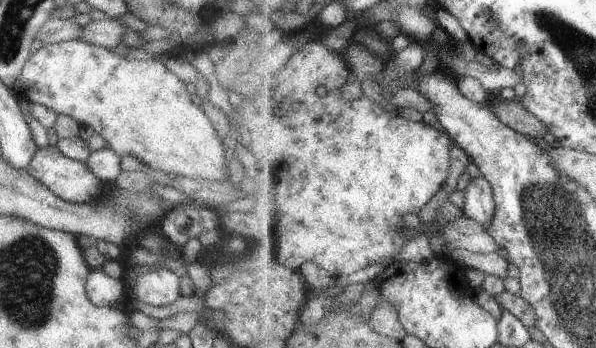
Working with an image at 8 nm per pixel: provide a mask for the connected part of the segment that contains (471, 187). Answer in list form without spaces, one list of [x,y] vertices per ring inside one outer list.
[[[472,174],[466,191],[463,213],[487,226],[496,214],[496,201],[491,182],[483,175],[475,177]]]

